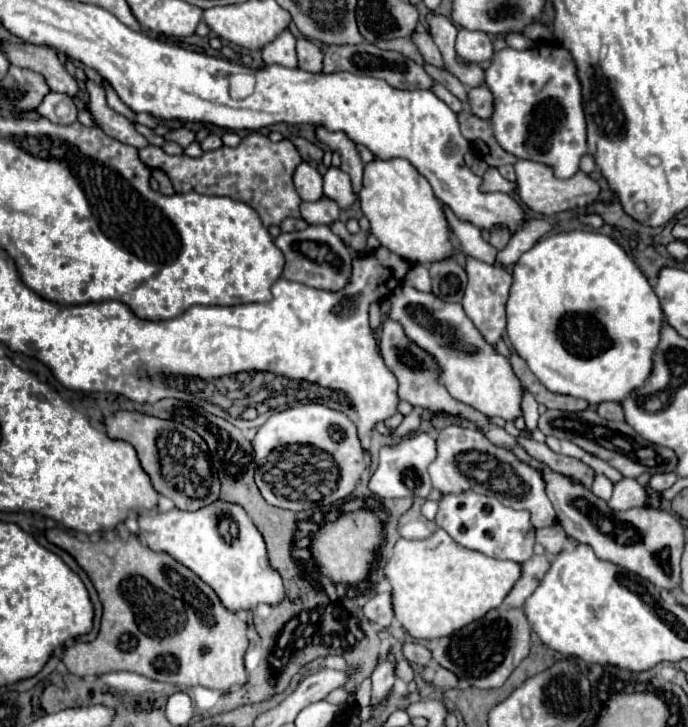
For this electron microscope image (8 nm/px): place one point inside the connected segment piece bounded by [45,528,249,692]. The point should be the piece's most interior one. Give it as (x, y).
(185, 636)

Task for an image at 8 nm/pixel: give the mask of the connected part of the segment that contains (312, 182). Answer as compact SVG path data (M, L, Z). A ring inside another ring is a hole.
M301 162L297 168L295 168L295 188L297 188L297 194L303 198L303 200L321 200L323 196L323 178L321 174L309 166L307 162Z

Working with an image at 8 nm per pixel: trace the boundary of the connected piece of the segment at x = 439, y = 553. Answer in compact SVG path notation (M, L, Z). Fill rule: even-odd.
M437 530L423 540L399 538L393 556L383 566L383 574L391 584L395 620L413 638L433 640L437 636L449 636L449 632L501 606L519 580L521 566L511 560L495 560L481 552L467 550L455 544L445 530Z

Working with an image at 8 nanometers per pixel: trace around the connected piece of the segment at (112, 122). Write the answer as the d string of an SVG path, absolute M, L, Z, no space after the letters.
M95 86L89 94L89 114L91 120L95 122L97 128L101 128L107 136L123 142L123 144L131 144L135 148L145 148L149 146L147 138L143 138L137 130L135 130L135 122L117 114L115 110L111 110L107 106L105 100L105 90L101 86Z

